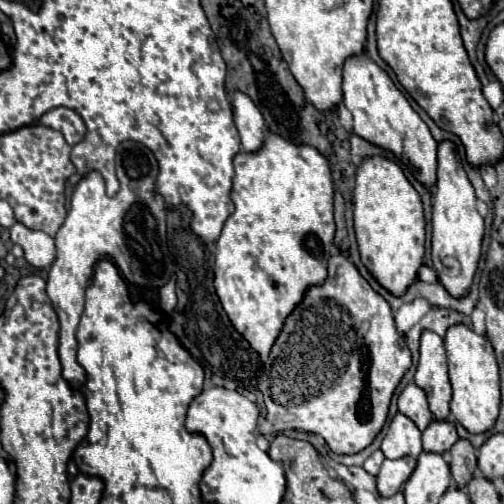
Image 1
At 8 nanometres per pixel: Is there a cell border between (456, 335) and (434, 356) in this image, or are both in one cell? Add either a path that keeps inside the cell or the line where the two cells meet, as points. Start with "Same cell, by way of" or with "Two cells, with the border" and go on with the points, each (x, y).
Two cells, with the border (444, 339), (446, 355), (448, 358), (448, 373), (451, 381), (451, 386), (453, 389), (453, 397), (450, 403), (452, 419)

